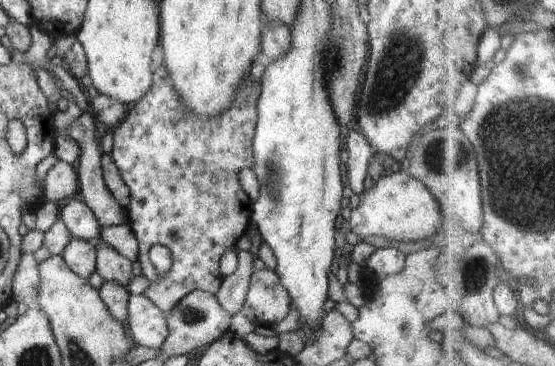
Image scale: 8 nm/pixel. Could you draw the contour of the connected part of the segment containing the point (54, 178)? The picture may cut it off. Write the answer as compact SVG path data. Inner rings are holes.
M60 160L47 172L44 185L44 200L58 205L74 198L79 192L77 172L72 165Z

